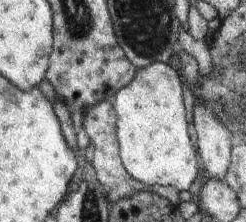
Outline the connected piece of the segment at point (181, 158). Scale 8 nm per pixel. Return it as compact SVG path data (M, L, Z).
M153 63L138 69L134 80L114 96L116 138L124 169L134 180L151 186L188 191L200 171L200 162L190 140L182 84L170 64Z

